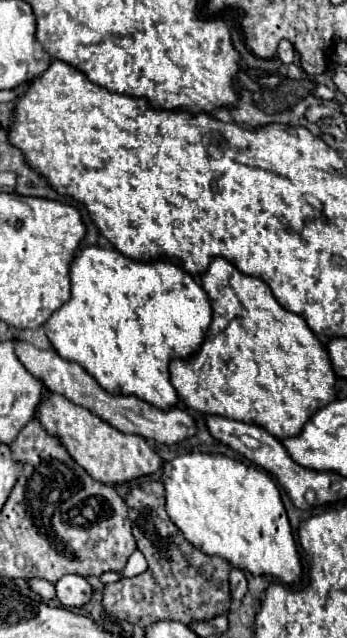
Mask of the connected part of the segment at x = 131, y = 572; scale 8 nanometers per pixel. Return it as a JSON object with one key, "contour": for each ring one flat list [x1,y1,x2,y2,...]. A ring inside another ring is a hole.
{"contour":[[139,550,135,552,133,558,135,558,135,560,129,560,129,564,121,570,123,576,137,576,137,574,141,574,141,572,147,570,147,560,145,560,145,556,143,556]]}

